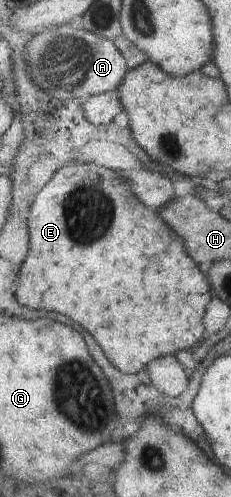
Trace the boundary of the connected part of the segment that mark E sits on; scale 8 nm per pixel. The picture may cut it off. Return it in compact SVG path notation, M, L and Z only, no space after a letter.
M79 159L69 162L61 167L55 177L35 195L32 205L31 215L29 215L30 250L25 263L21 266L18 285L16 286L17 301L28 308L37 311L57 311L73 321L81 323L103 347L107 353L109 361L126 374L136 374L146 372L148 365L159 358L176 355L179 351L192 349L201 341L206 333L204 318L206 317L208 306L215 293L211 287L210 279L201 272L195 259L187 253L187 243L177 235L176 230L169 227L155 208L146 206L133 193L131 185L119 175L118 171L107 169L95 164L81 163Z

